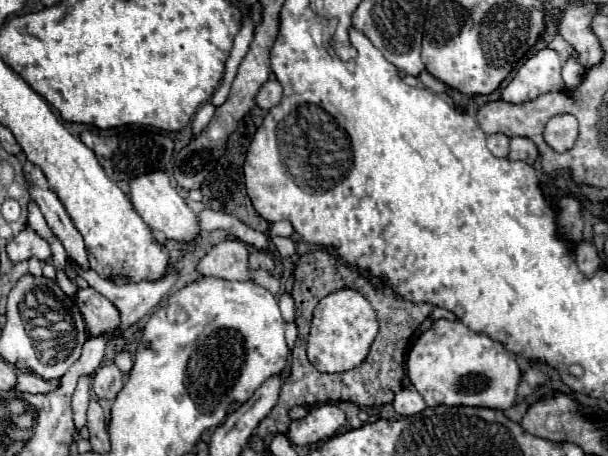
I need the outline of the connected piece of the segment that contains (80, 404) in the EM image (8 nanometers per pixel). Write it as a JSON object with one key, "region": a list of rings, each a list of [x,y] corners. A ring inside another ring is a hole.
{"region":[[[81,376],[79,382],[77,382],[77,388],[75,388],[75,394],[71,398],[77,430],[85,426],[85,414],[87,414],[89,400],[91,400],[91,378],[89,376]]]}

